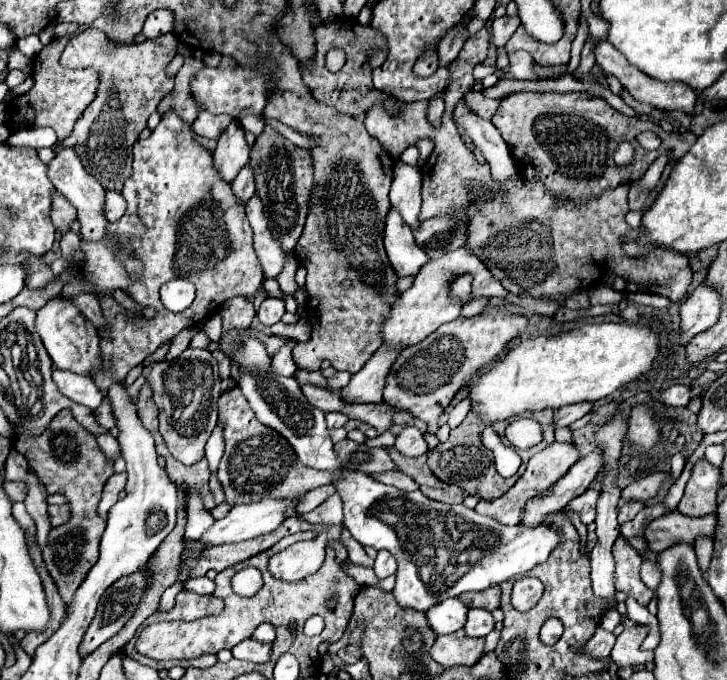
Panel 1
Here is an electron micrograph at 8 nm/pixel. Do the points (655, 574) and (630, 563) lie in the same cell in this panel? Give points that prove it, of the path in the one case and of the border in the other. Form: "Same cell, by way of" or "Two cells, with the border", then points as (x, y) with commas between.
Two cells, with the border (643, 557), (643, 563), (641, 565), (640, 571), (641, 580), (646, 584), (646, 586), (648, 586), (651, 589), (653, 594)

